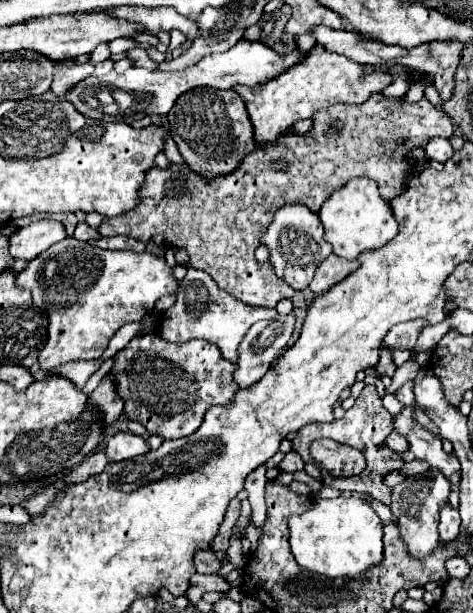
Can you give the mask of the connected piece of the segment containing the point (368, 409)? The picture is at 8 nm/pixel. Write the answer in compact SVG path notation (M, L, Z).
M365 386L363 392L361 392L360 396L356 399L355 406L349 408L343 418L333 420L331 424L317 424L317 422L313 422L313 424L303 426L303 428L297 432L295 440L293 440L293 450L295 450L297 454L301 454L301 458L303 458L305 462L311 462L309 446L311 446L313 440L319 440L319 438L331 438L331 440L335 440L335 442L339 442L339 444L349 444L349 446L361 450L361 452L365 454L365 460L367 460L367 466L365 466L365 470L363 470L361 474L349 476L349 478L333 478L327 470L323 470L323 482L325 482L327 486L337 488L337 490L361 490L361 492L371 492L371 496L373 496L375 500L379 500L379 502L383 502L383 504L389 504L389 500L391 500L391 488L383 486L383 476L389 474L389 472L393 472L393 470L397 470L397 468L403 464L403 460L399 458L397 452L387 452L387 448L383 448L385 438L387 438L391 432L393 432L393 428L391 428L391 414L383 408L381 398L379 398L375 386Z

